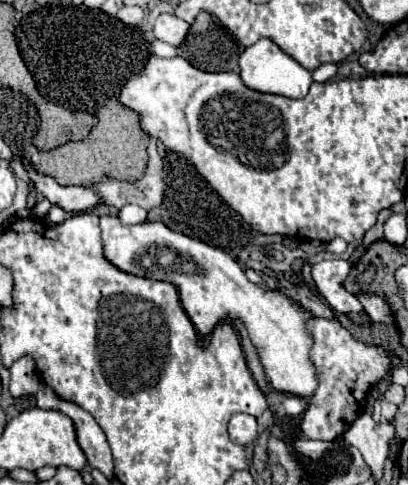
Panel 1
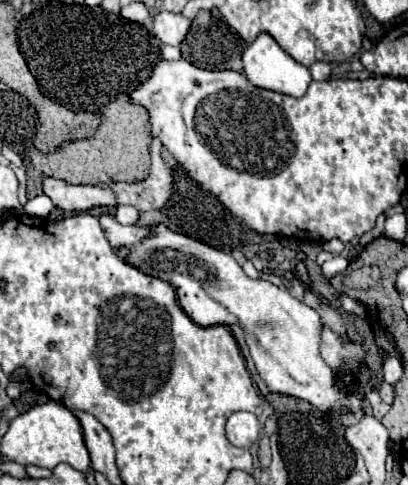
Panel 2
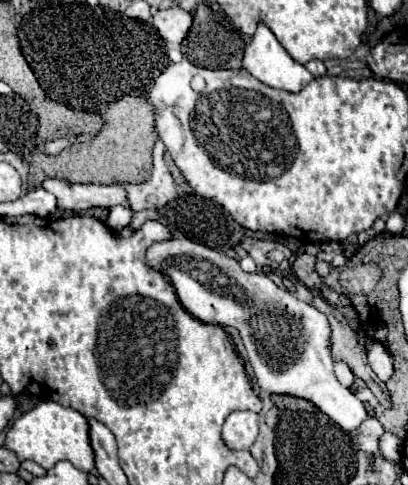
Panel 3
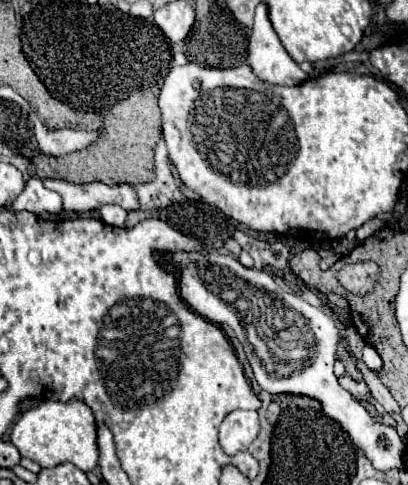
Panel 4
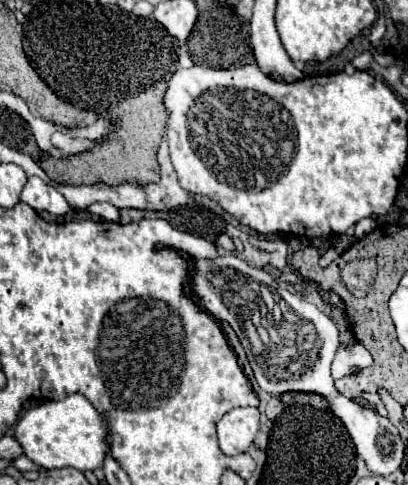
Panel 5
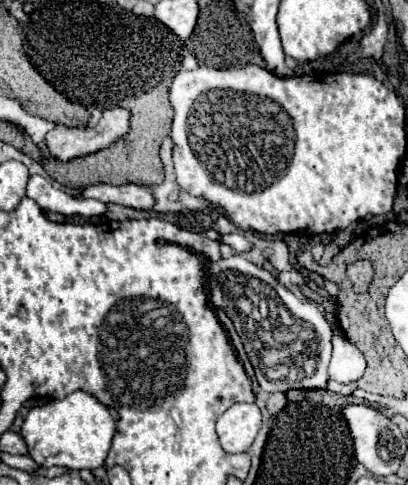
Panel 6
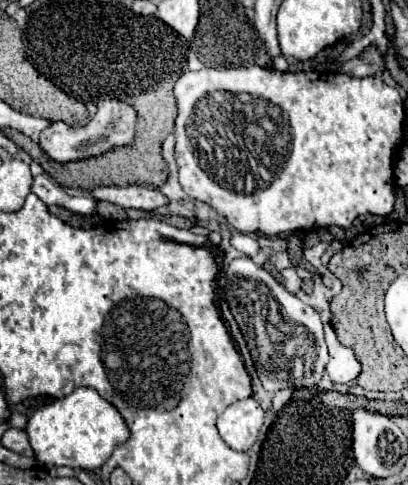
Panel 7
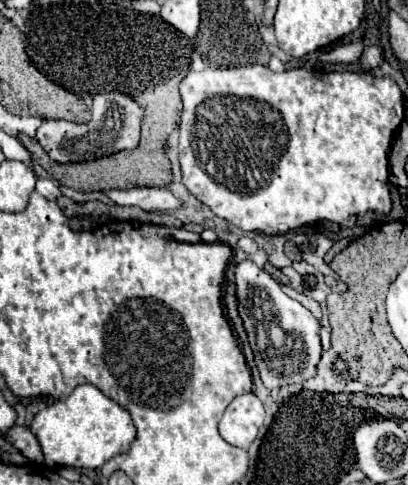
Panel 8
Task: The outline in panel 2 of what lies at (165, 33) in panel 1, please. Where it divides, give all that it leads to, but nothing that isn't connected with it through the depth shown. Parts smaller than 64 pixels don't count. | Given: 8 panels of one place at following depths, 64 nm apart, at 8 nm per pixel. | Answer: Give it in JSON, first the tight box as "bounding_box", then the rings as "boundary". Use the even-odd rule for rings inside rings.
{"bounding_box":[154,12,190,46],"boundary":[[[158,12],[154,16],[154,36],[164,44],[178,46],[188,34],[188,28],[190,28],[190,20],[184,18],[182,14]]]}

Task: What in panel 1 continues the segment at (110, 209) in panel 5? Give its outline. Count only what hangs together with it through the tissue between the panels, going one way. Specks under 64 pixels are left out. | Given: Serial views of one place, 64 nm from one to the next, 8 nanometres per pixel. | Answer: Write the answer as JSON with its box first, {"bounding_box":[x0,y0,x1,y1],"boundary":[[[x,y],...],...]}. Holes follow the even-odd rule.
{"bounding_box":[118,204,148,224],"boundary":[[[132,204],[130,206],[124,206],[118,216],[120,216],[120,220],[124,224],[144,224],[148,220],[148,212],[144,208],[132,206]]]}

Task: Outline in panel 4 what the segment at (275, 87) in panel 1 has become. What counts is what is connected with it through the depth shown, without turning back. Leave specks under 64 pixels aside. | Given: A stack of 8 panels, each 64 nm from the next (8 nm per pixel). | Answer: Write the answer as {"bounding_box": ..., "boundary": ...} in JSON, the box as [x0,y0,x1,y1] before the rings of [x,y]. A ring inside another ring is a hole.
{"bounding_box":[248,4,310,86],"boundary":[[[264,4],[256,8],[254,28],[248,42],[248,66],[260,80],[278,86],[298,86],[310,78],[284,50],[268,20]]]}

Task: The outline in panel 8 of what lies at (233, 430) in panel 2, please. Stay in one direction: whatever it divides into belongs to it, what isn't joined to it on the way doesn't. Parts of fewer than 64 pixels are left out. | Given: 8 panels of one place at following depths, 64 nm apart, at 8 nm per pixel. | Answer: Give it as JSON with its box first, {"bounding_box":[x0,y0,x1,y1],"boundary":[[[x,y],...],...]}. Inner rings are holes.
{"bounding_box":[218,392,264,450],"boundary":[[[250,392],[244,396],[238,396],[230,402],[226,408],[218,430],[220,436],[242,450],[248,450],[248,446],[256,440],[256,434],[264,422],[264,406],[262,402]]]}

